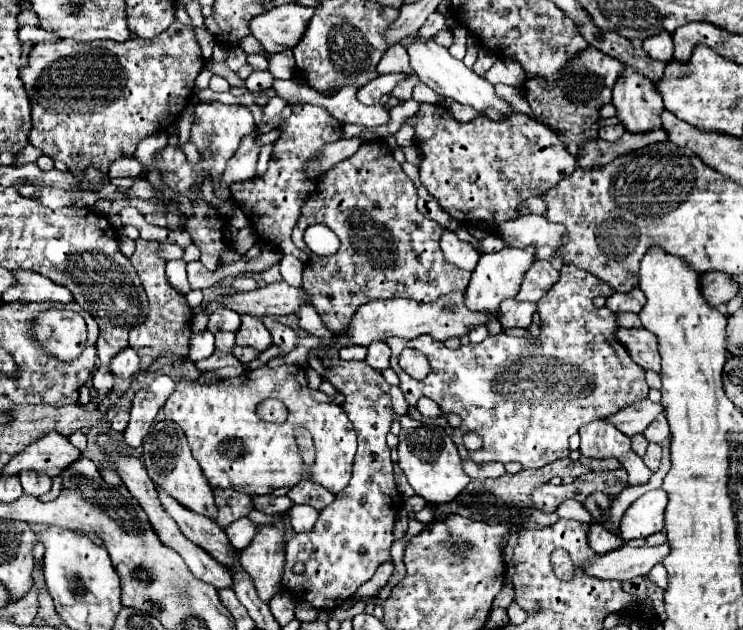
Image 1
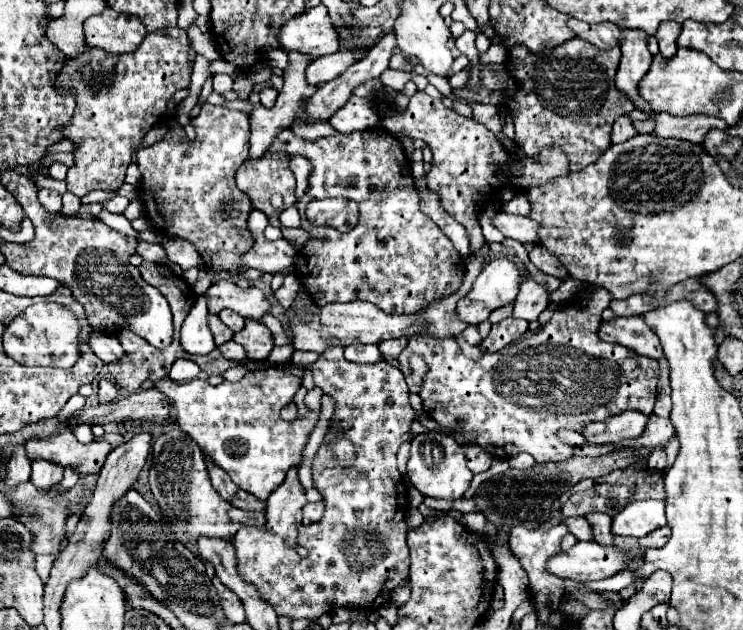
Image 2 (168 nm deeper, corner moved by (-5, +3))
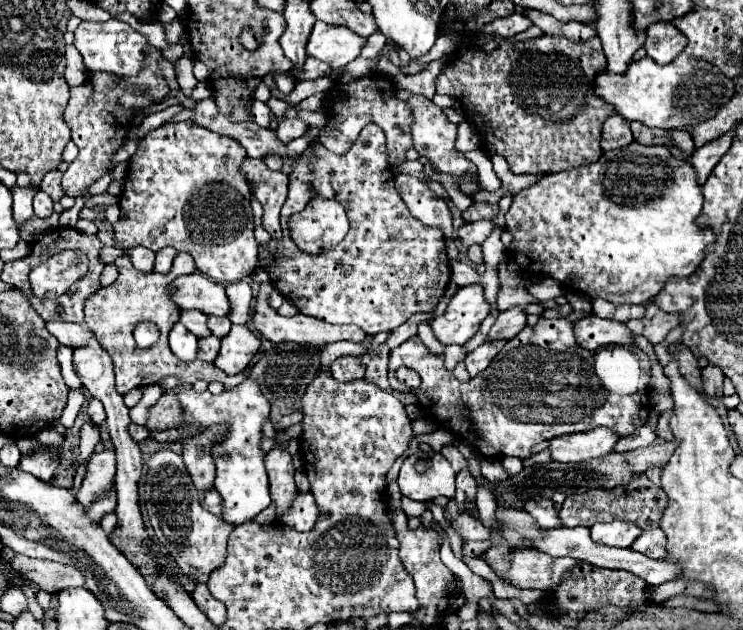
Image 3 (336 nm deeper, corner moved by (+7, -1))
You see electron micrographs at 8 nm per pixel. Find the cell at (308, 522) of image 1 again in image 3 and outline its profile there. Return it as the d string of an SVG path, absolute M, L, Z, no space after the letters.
M298 494L296 502L292 504L292 510L284 514L284 524L294 530L312 530L314 522L318 520L318 506L312 498L312 494Z

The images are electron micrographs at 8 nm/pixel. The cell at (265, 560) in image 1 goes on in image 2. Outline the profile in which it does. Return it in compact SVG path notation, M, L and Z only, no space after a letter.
M298 466L286 474L286 482L266 500L266 530L282 536L288 544L296 544L298 526L302 524L302 508L308 504L304 488L298 480Z

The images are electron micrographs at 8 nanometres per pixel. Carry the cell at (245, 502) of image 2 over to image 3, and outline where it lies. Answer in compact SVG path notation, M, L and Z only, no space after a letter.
M208 490L208 492L204 492L204 494L202 494L202 506L204 506L208 512L220 516L220 514L222 514L222 496L218 494L218 490Z

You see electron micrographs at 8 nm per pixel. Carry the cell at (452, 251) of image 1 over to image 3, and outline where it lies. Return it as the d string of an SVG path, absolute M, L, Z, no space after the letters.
M396 174L396 190L400 192L402 200L406 202L410 214L420 220L426 226L442 230L446 240L454 240L452 230L452 214L442 198L438 198L422 180L408 176L408 174Z

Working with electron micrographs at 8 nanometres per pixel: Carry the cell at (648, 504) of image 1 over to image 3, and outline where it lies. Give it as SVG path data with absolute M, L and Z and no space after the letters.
M612 520L612 522L598 522L590 528L590 536L594 542L616 546L616 548L630 548L632 542L640 536L640 526L628 520Z

